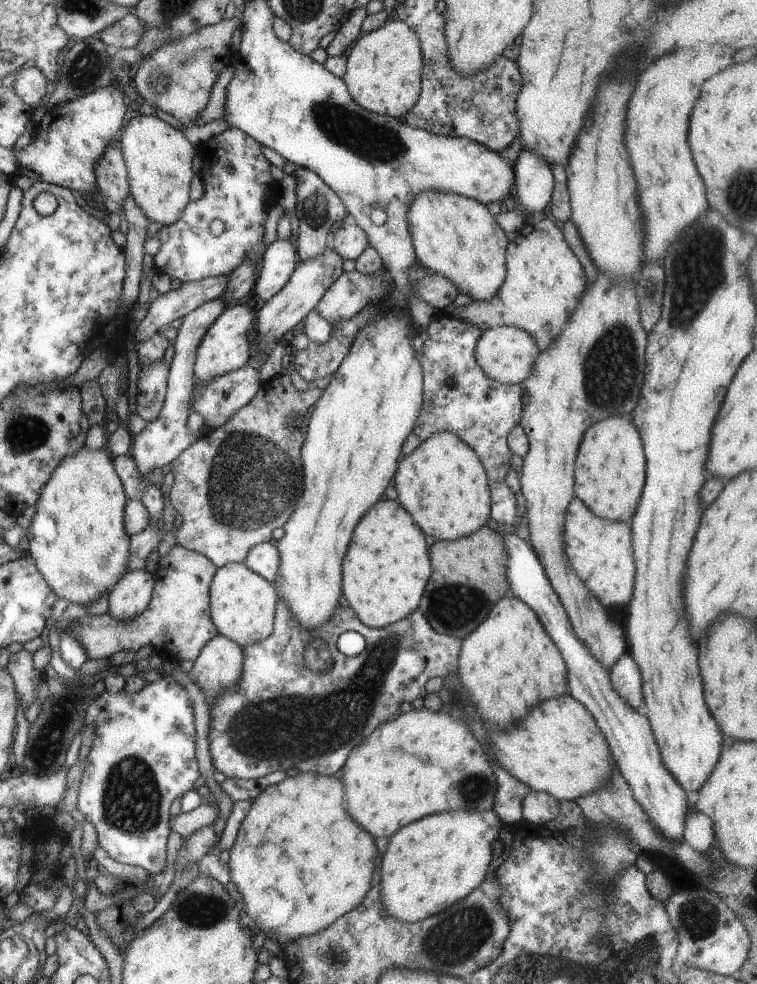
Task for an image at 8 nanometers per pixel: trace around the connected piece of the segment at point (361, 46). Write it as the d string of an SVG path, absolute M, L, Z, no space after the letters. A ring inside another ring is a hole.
M401 21L385 22L381 28L356 39L346 52L342 80L355 104L368 112L403 119L418 100L423 66L417 36Z

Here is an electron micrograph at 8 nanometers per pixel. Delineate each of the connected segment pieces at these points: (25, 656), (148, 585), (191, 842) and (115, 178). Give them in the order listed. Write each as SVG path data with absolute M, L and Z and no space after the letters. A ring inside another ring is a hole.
M23 649L15 654L10 654L6 670L14 679L21 708L27 708L35 700L37 688L43 679L42 673L33 670L32 654Z
M144 569L127 571L106 596L106 614L119 622L133 620L147 608L153 586L153 574L147 573Z
M203 826L202 828L195 829L190 836L183 838L174 857L173 879L169 883L165 894L153 906L153 910L141 914L136 920L134 925L136 933L155 922L163 912L166 912L172 906L173 900L177 898L177 894L181 890L185 890L187 884L193 882L199 876L199 870L197 870L195 864L199 862L199 858L203 858L209 852L215 842L218 842L218 837L213 832L212 826Z
M111 142L105 148L104 154L95 164L95 190L102 194L104 203L101 207L107 210L107 213L118 213L122 210L123 200L128 196L128 184L126 178L126 168L123 156L118 142Z

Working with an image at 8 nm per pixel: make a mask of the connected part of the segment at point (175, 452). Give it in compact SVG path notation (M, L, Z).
M217 297L201 304L201 306L197 306L195 310L191 310L189 314L182 318L181 326L177 329L177 336L175 336L175 340L172 343L175 354L173 354L173 358L168 364L165 399L163 406L161 406L161 411L155 420L145 424L143 432L132 436L129 452L133 462L135 462L137 476L141 480L145 481L147 474L151 470L165 470L169 463L173 462L185 448L188 448L200 436L198 430L195 430L193 434L189 434L187 426L185 426L185 422L187 422L191 412L190 397L193 385L193 364L201 338L203 338L205 332L211 327L211 324L224 308L223 302Z

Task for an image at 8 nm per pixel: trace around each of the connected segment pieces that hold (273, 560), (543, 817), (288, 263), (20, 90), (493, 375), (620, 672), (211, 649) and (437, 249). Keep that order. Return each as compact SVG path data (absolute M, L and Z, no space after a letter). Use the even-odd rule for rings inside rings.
M263 542L253 546L244 561L245 566L251 572L255 572L257 576L261 576L269 583L277 578L277 566L279 566L279 552L273 544Z
M527 792L521 800L522 822L546 827L555 820L558 812L558 800L543 792Z
M276 239L266 246L254 283L255 294L261 302L267 302L285 286L296 261L294 246L289 240Z
M31 66L30 68L18 69L15 72L12 88L17 92L23 103L32 108L38 107L41 98L45 95L45 86L47 78L39 68Z
M495 326L481 332L475 344L475 360L485 375L500 384L520 384L532 370L539 355L535 340L525 332L511 326Z
M629 652L621 654L621 657L610 667L609 682L611 682L611 690L615 690L615 694L631 710L636 710L643 702L639 670Z
M216 635L201 648L187 676L201 690L205 704L211 710L219 694L237 684L242 668L242 648L226 637Z
M425 190L410 203L407 225L416 260L425 270L441 274L473 302L485 302L497 294L506 274L508 242L485 205L459 194Z

